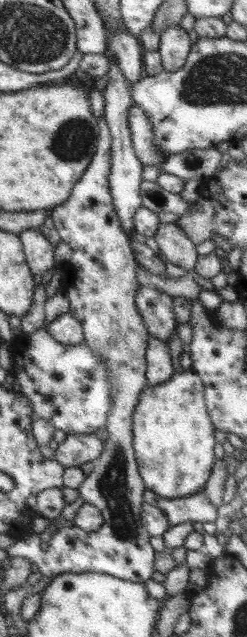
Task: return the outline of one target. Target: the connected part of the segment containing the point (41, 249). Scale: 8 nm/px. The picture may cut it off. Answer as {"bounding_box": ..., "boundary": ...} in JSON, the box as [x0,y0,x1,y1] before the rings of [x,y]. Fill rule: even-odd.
{"bounding_box":[18,228,56,276],"boundary":[[[37,228],[25,229],[18,235],[22,242],[26,263],[35,276],[42,276],[47,270],[54,267],[56,263],[54,247]]]}

